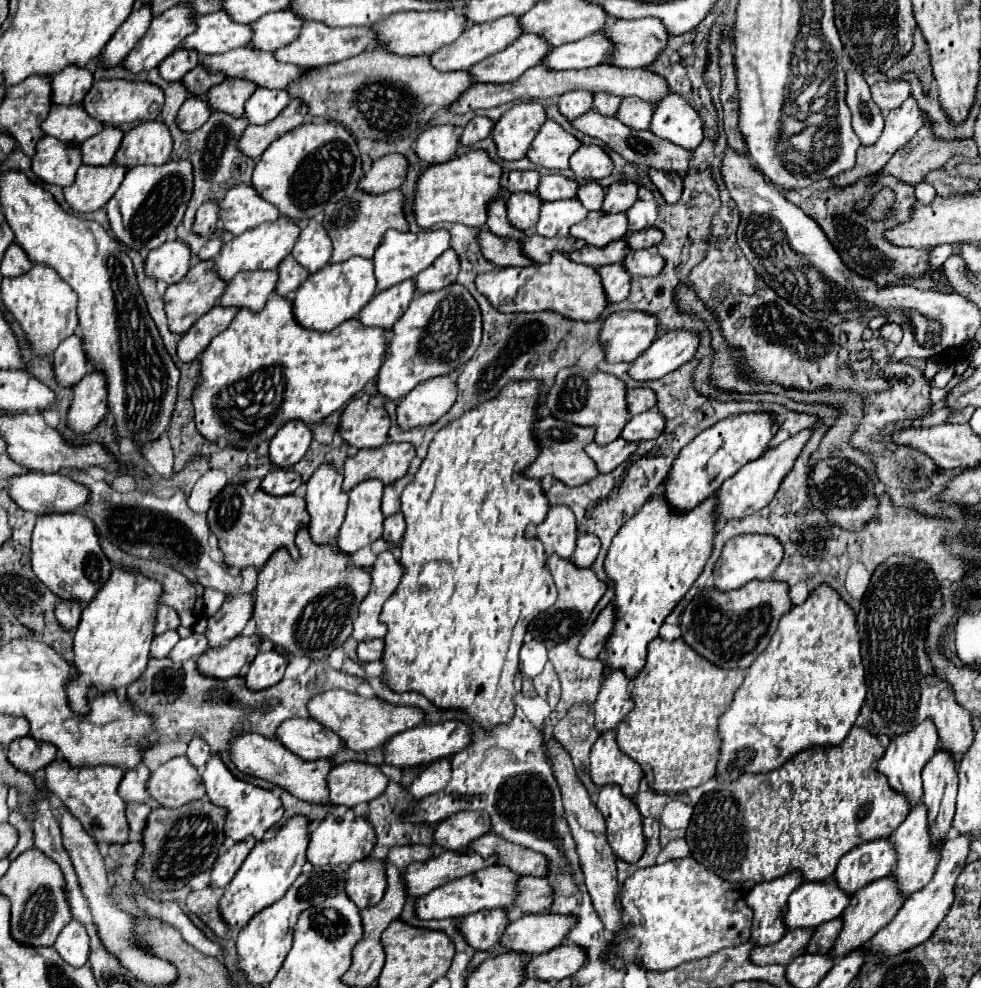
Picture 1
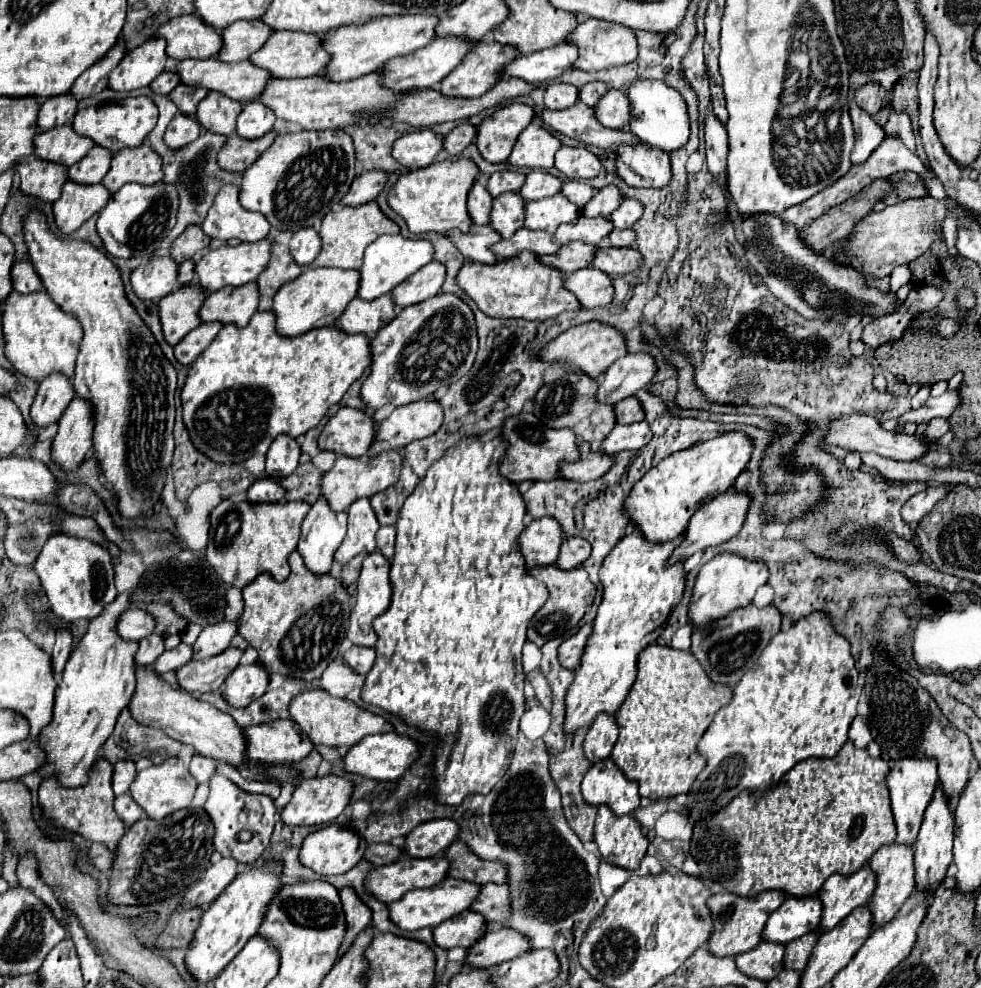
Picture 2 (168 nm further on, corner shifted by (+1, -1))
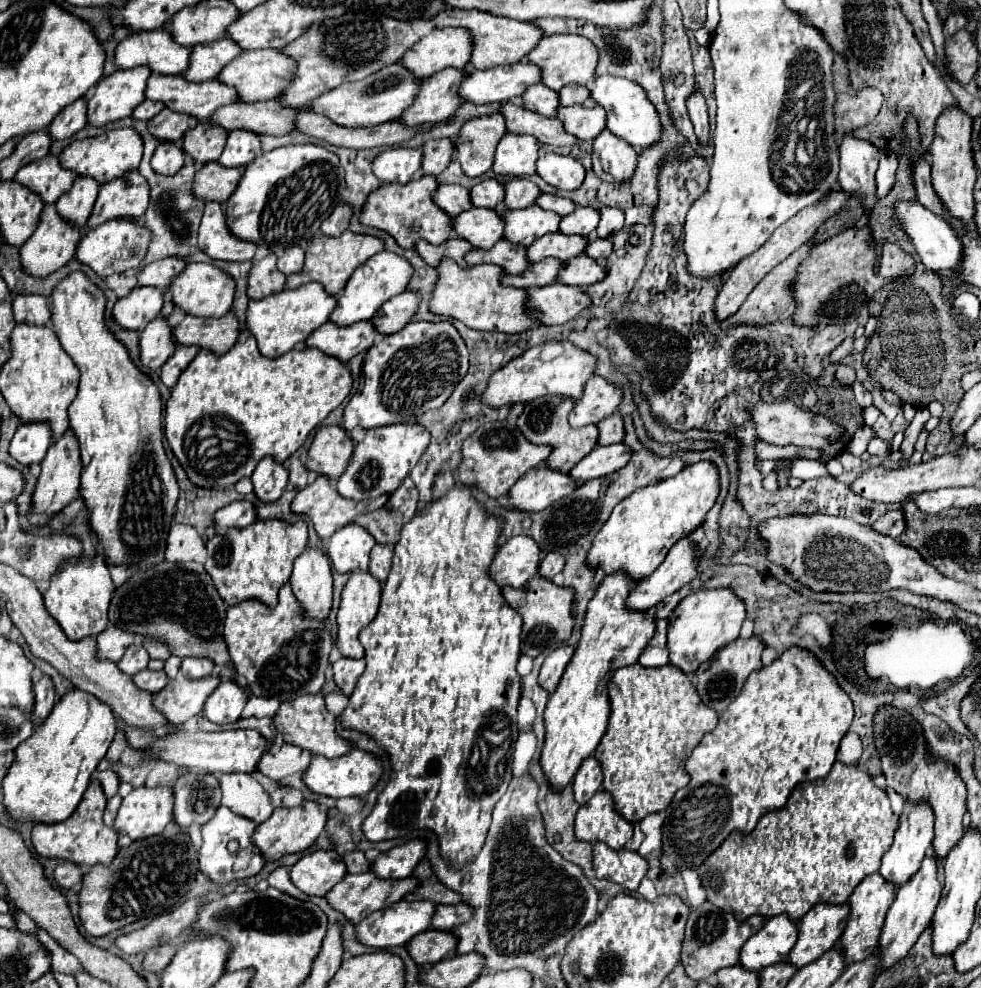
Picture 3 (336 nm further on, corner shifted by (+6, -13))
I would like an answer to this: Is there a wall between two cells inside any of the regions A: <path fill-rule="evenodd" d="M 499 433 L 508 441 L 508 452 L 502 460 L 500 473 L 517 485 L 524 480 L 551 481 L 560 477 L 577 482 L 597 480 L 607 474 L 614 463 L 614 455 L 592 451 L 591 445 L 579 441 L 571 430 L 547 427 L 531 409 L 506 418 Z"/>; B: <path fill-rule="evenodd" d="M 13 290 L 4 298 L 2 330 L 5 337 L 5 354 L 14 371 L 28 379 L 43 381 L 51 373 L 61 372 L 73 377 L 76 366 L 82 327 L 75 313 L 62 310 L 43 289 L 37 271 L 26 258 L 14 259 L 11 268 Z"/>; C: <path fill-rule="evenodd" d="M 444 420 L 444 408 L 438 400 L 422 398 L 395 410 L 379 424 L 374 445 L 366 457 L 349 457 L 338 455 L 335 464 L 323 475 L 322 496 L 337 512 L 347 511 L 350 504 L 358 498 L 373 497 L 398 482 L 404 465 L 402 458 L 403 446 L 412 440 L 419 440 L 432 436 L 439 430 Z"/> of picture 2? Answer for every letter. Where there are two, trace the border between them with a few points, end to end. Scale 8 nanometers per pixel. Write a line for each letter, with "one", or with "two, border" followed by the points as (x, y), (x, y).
A: two, border (579, 441), (578, 459), (573, 463), (564, 463), (561, 466), (562, 476)
B: two, border (42, 289), (26, 293), (14, 290)
C: two, border (400, 452), (397, 449), (389, 448), (366, 457)

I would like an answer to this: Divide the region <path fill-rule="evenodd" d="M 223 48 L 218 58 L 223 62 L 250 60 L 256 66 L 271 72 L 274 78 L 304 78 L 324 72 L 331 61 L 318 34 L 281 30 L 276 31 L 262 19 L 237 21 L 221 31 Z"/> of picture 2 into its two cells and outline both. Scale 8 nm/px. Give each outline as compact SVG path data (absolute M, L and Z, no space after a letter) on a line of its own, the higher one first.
M262 19L237 21L221 31L223 48L218 58L223 62L250 60L275 32Z
M281 30L267 39L263 48L251 55L250 62L268 72L274 78L304 78L324 72L331 61L331 54L325 50L322 37L318 34Z

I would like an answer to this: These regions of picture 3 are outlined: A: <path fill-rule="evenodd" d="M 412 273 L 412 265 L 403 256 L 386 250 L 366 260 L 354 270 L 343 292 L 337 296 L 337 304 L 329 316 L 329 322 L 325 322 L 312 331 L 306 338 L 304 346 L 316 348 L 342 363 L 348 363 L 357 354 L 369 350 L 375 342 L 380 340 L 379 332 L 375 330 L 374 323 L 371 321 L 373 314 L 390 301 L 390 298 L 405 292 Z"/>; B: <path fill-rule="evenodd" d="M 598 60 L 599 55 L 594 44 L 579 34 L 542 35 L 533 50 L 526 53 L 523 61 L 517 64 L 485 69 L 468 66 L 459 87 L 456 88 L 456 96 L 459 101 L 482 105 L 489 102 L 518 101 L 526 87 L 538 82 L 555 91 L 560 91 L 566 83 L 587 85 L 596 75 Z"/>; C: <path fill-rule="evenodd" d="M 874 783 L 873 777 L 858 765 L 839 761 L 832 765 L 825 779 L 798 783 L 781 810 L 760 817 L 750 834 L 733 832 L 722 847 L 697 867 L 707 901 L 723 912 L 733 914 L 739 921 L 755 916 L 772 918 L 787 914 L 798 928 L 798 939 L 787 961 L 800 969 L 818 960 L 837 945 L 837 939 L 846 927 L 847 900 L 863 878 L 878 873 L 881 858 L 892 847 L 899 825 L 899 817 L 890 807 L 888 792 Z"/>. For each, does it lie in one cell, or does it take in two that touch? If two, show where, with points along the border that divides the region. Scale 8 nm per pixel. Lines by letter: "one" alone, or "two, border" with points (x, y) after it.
A: two, border (370, 321), (355, 321), (347, 325), (329, 322)
B: two, border (523, 61), (527, 60), (539, 69), (541, 81)
C: two, border (846, 903), (815, 904), (796, 922)

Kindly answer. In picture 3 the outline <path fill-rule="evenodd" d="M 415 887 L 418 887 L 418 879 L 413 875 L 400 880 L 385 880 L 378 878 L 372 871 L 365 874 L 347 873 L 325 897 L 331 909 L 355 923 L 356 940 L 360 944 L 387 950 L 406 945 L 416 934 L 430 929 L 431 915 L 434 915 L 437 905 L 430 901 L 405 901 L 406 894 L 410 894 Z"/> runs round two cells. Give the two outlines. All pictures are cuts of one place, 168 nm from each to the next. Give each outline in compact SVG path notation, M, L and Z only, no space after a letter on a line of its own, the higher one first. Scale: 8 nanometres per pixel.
M372 871L365 872L365 874L350 874L338 882L336 886L325 894L327 905L331 909L336 910L340 914L344 914L346 920L358 923L366 918L366 915L372 914L377 910L382 910L383 907L391 906L395 902L405 899L406 894L418 887L418 879L413 875L400 880L385 880L378 878Z
M402 901L383 907L382 910L366 915L361 922L355 923L356 940L364 946L376 948L377 950L387 950L389 948L403 946L409 940L430 929L431 915L434 915L436 904L430 901Z

